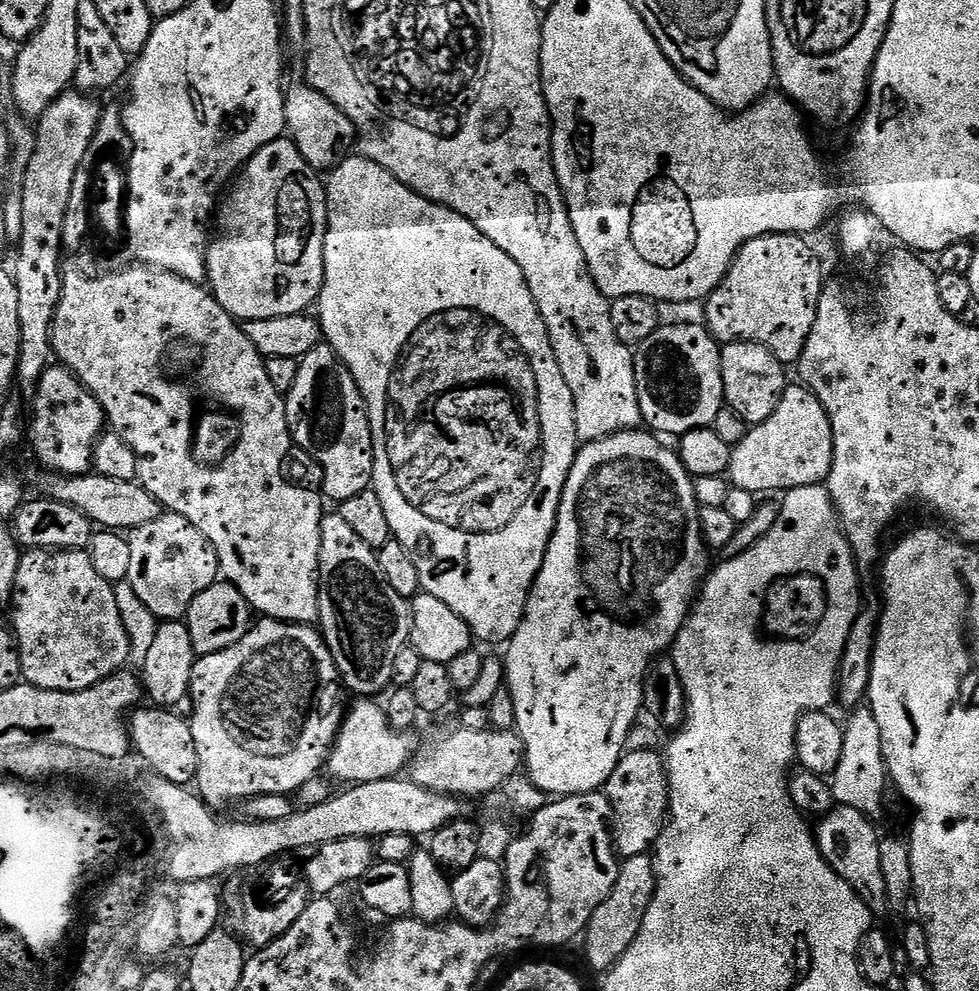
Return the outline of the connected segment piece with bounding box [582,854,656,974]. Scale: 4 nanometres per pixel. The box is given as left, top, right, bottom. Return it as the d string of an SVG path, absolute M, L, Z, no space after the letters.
M651 855L635 856L621 863L614 890L610 890L606 902L602 902L598 910L594 910L582 933L584 956L594 971L604 974L615 968L622 954L626 954L626 950L634 942L634 938L638 938L638 930L642 930L642 918L646 918L646 910L654 898L655 889L656 865Z

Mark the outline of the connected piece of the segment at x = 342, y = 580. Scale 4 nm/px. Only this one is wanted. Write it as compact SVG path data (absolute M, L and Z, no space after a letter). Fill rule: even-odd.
M339 514L325 515L322 522L322 546L320 547L320 618L318 628L324 637L330 654L334 658L336 675L342 681L343 687L345 689L348 687L350 691L357 692L355 695L360 698L379 697L379 692L382 691L381 693L383 693L392 684L394 662L398 658L398 654L409 643L412 634L412 613L410 611L409 601L403 596L394 594L394 590L390 590L390 586L384 580L384 575L380 572L380 562L377 553L370 546L366 546L366 542L362 542L362 538L358 538L358 534L354 534L354 530L343 521Z

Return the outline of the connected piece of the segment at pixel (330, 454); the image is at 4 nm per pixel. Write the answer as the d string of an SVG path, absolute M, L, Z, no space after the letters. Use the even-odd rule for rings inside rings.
M326 342L301 356L299 361L298 378L294 378L294 386L286 394L293 445L324 471L322 492L329 501L339 502L369 491L374 470L370 418L350 370Z

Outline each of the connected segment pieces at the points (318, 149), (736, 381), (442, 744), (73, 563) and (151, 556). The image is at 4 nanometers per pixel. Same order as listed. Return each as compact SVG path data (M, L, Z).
M307 86L287 89L284 98L284 126L287 135L298 146L302 158L311 168L331 170L353 151L358 133L346 114L322 94Z
M744 340L721 347L720 365L727 407L735 410L749 426L766 422L766 418L774 414L785 388L790 384L790 380L784 377L785 365L780 364L778 358L774 358L774 354L762 345L748 344Z
M457 727L448 737L436 736L417 747L412 763L406 769L407 779L441 792L443 796L484 796L505 787L513 776L521 771L524 764L524 743L515 730L466 730Z
M25 551L20 557L18 576L14 578L10 607L10 628L22 658L23 683L42 690L77 692L110 678L128 663L128 639L118 614L115 587L94 570L87 551Z
M165 511L154 522L146 522L146 526L138 526L127 533L130 546L130 574L127 584L134 586L134 594L142 598L145 606L155 614L161 622L180 622L187 617L188 607L209 586L217 583L220 576L220 563L216 557L214 546L184 516L179 516L170 511Z

